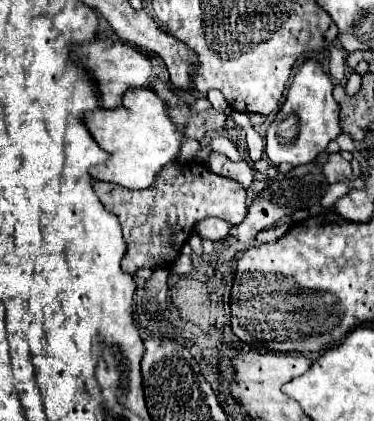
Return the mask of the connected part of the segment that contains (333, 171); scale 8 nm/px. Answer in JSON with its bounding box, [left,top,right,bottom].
[322,154,354,184]

